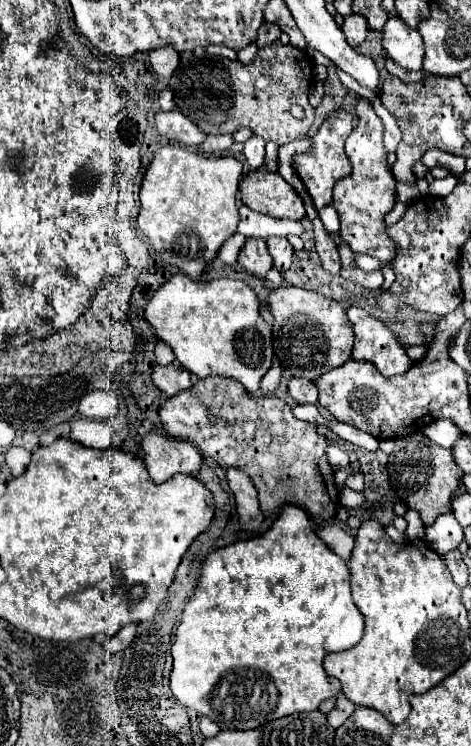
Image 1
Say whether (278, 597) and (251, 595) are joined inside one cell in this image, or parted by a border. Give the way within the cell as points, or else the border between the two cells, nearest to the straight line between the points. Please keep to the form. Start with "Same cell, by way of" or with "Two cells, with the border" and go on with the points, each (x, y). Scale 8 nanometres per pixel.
Same cell, by way of (264, 602)

